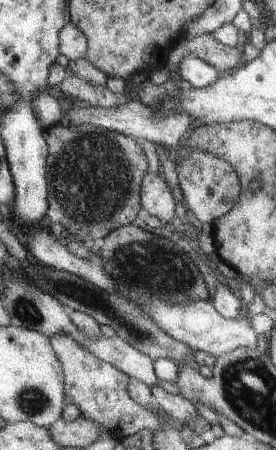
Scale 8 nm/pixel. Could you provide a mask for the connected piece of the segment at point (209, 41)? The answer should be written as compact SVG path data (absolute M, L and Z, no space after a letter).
M198 34L196 38L183 38L178 45L175 45L168 54L164 66L175 77L180 62L186 56L196 56L207 64L214 66L217 70L235 71L244 62L244 55L235 47L228 47L214 38L213 34Z

